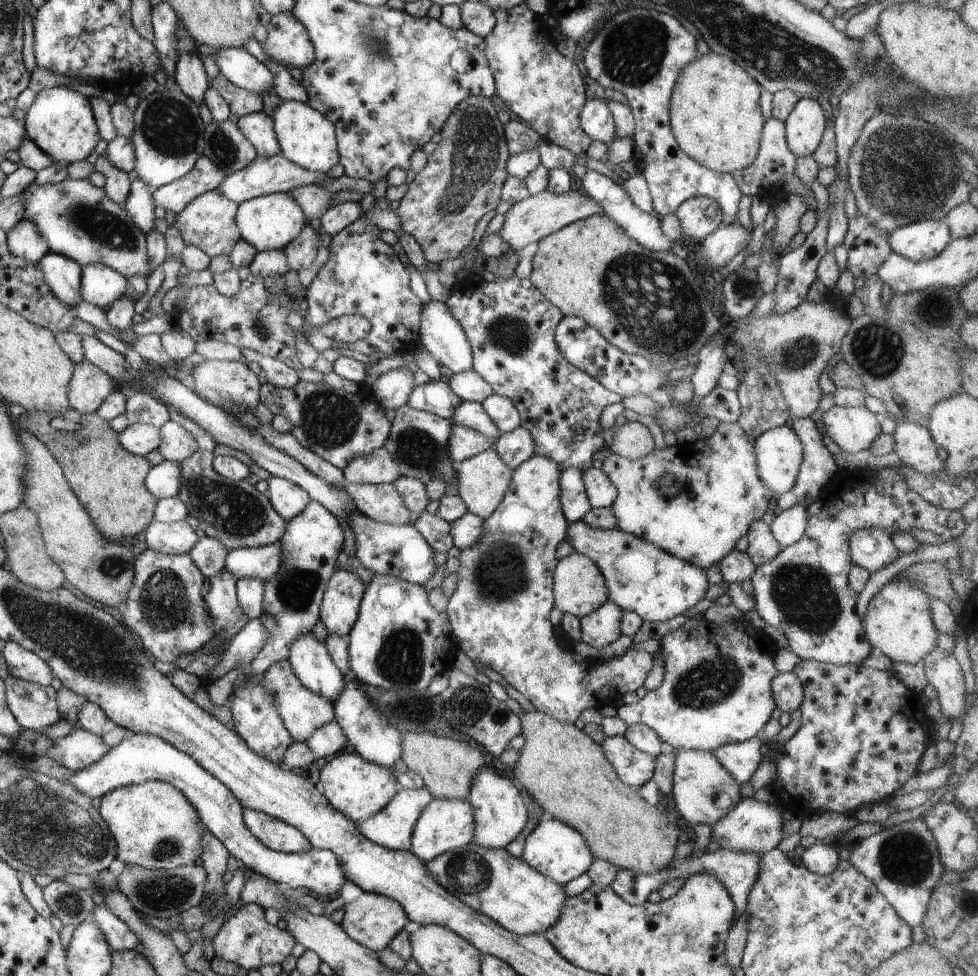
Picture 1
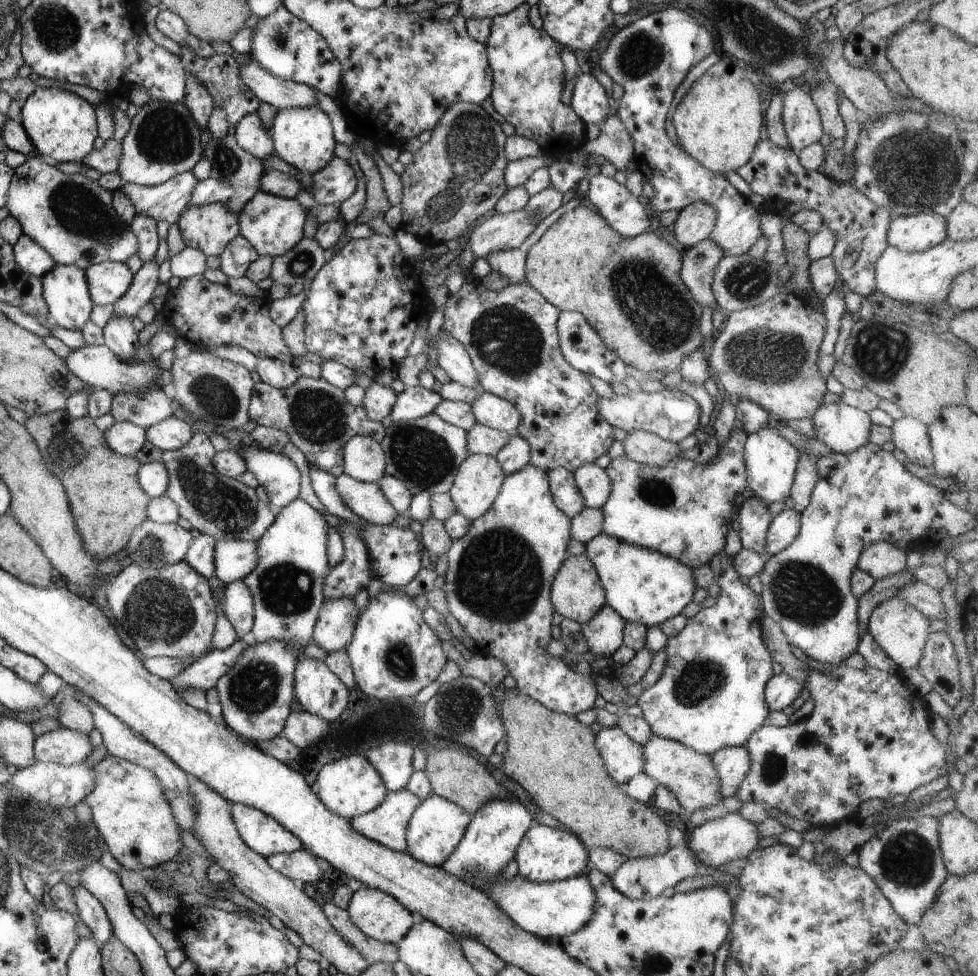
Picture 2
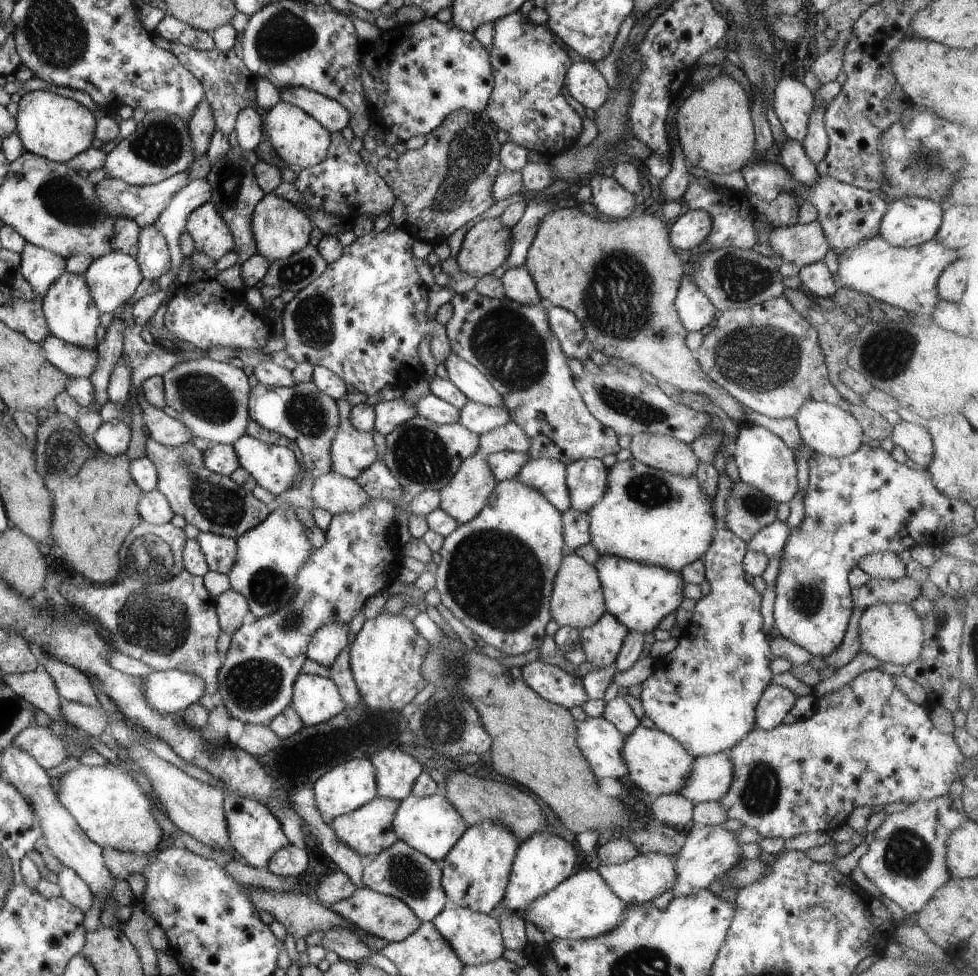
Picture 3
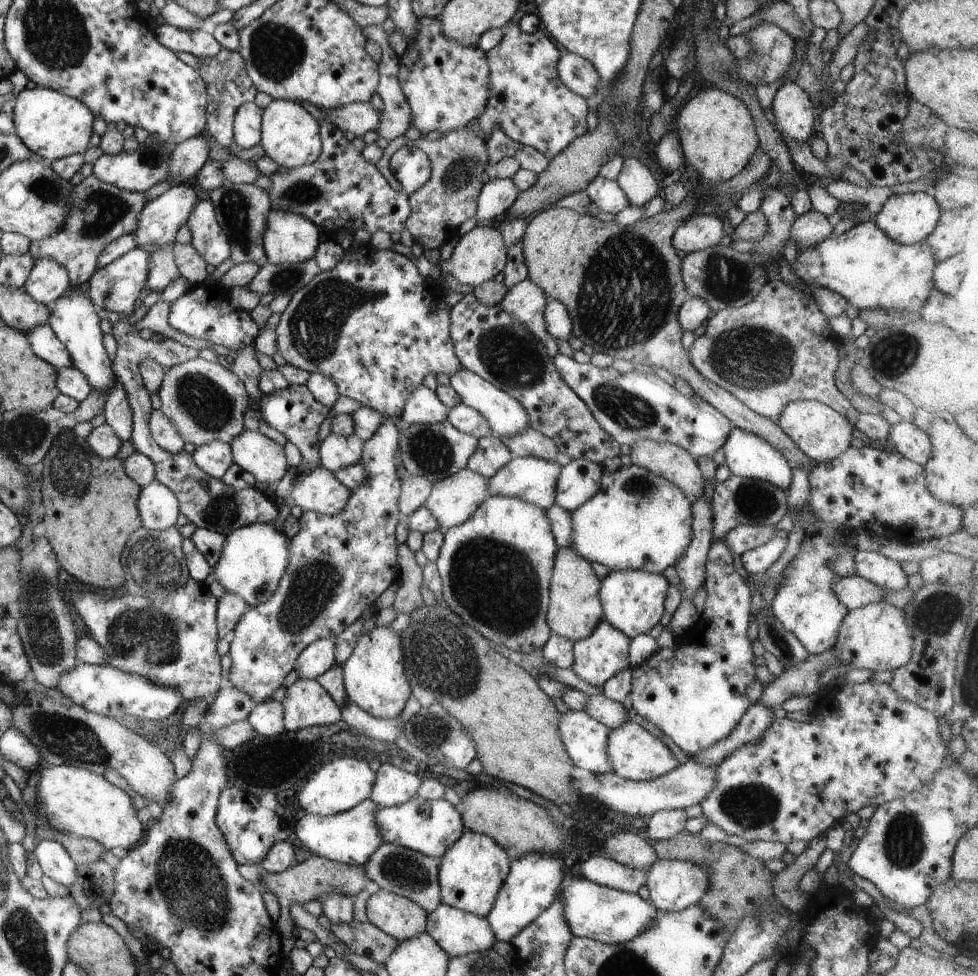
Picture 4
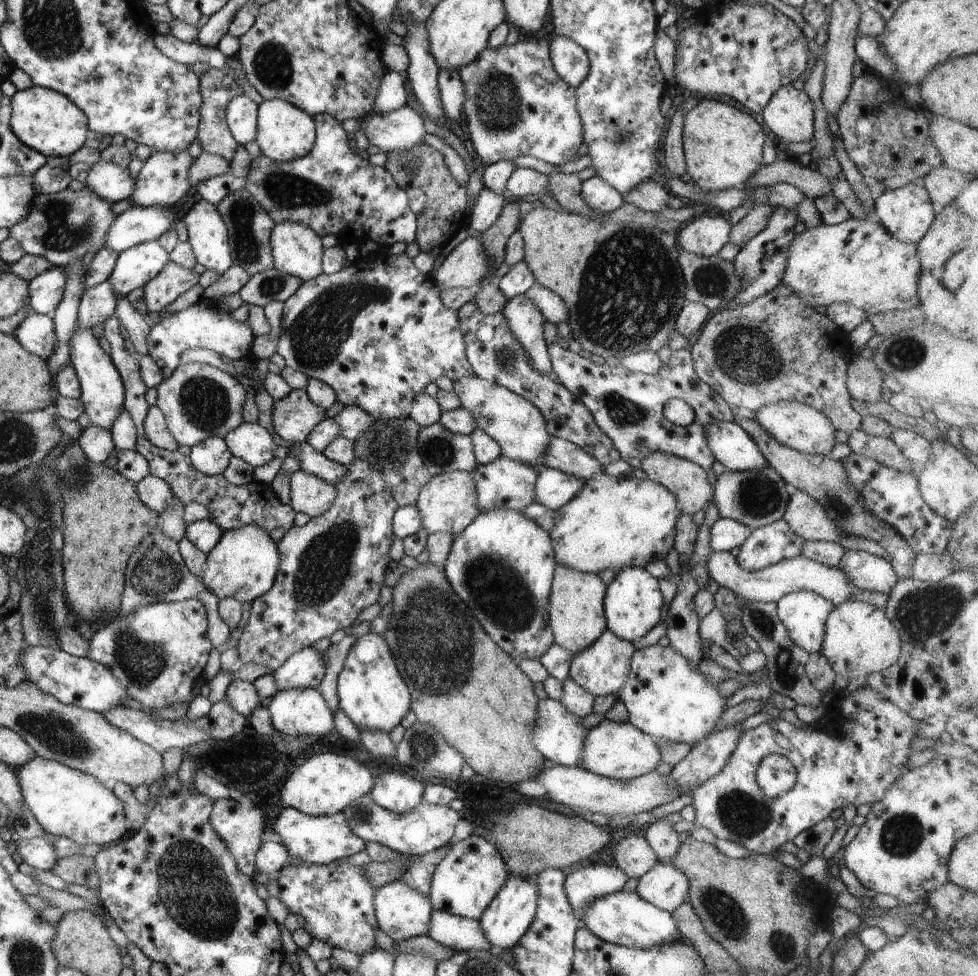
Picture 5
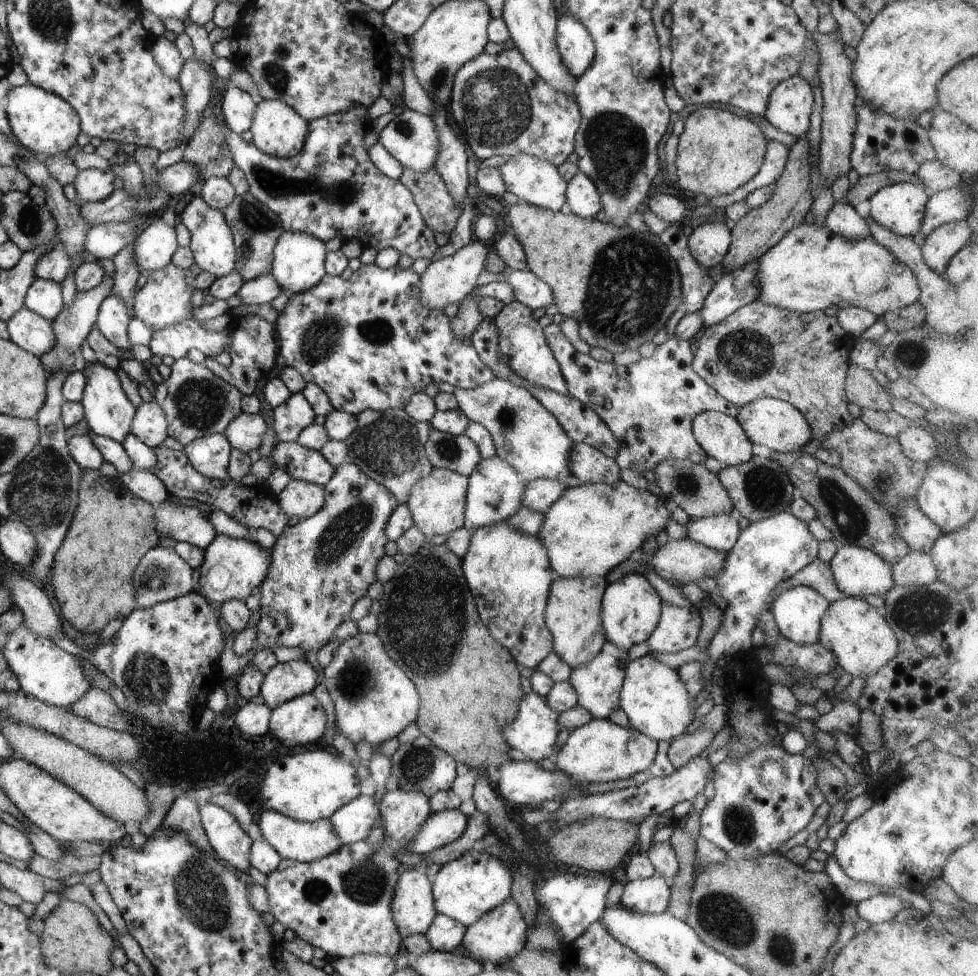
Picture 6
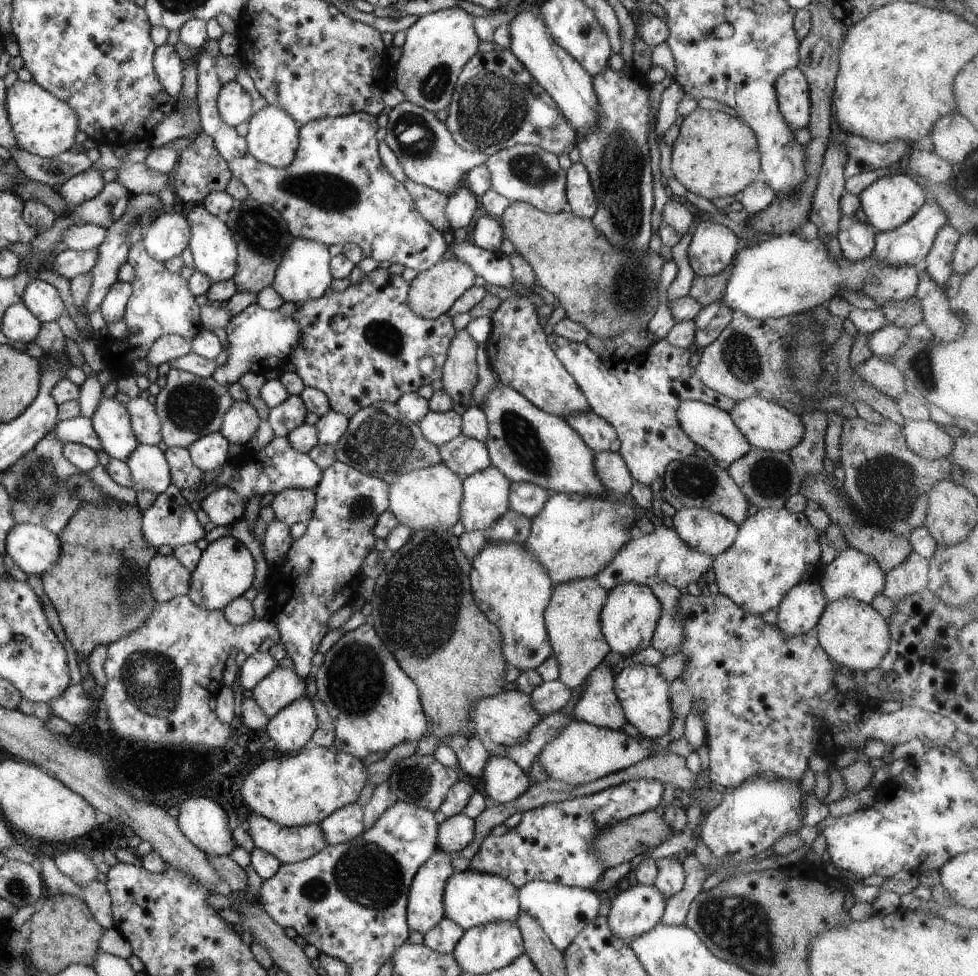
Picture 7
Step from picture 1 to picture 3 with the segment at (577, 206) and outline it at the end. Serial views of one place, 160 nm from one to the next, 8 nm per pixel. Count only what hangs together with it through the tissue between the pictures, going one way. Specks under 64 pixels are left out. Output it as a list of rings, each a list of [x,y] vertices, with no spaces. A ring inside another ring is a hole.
[[[498,217],[484,219],[467,230],[455,259],[460,268],[466,270],[464,274],[468,273],[480,278],[481,276],[492,274],[492,271],[496,267],[502,266],[507,262],[511,253],[511,246],[511,230],[507,226],[504,226]]]

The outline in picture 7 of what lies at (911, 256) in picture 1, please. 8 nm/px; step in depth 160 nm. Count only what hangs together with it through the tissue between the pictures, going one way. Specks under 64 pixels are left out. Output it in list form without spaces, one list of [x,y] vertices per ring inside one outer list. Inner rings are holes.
[[[905,173],[879,178],[864,189],[858,198],[860,199],[860,206],[866,214],[867,222],[881,233],[893,231],[901,224],[908,222],[927,201],[924,197],[924,189]]]

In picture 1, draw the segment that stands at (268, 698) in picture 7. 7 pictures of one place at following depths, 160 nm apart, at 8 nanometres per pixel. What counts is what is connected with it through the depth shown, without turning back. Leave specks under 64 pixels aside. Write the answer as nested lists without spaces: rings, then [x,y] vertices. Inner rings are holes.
[[[338,568],[326,584],[319,609],[319,620],[328,634],[349,635],[356,623],[364,592],[364,582],[356,573]]]

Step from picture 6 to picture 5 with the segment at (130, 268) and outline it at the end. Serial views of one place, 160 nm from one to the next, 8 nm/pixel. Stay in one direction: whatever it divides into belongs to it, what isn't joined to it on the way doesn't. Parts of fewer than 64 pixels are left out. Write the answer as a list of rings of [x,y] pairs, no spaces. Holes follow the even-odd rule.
[[[126,297],[117,301],[114,317],[121,321],[122,326],[126,328],[128,338],[135,351],[140,356],[149,354],[148,343],[151,328],[144,319],[145,317],[132,308]]]

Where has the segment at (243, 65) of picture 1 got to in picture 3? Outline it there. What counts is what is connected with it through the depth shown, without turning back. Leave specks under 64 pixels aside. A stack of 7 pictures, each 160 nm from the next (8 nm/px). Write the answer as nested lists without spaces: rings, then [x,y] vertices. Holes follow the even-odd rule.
[[[286,87],[279,89],[280,100],[297,106],[312,115],[326,130],[338,134],[350,125],[349,113],[335,100],[306,87]]]

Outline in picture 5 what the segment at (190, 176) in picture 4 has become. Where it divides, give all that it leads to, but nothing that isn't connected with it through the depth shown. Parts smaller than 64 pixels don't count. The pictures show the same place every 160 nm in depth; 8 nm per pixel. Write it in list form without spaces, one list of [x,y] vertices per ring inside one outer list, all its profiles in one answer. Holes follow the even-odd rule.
[[[189,149],[176,152],[157,152],[150,155],[142,166],[136,177],[136,188],[130,199],[132,206],[138,207],[172,207],[179,206],[182,198],[193,185],[189,179],[194,157],[190,155]]]

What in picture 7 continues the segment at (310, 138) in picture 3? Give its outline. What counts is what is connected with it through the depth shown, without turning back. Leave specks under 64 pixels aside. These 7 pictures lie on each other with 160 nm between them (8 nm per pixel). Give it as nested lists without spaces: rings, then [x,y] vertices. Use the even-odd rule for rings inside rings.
[[[266,105],[255,112],[245,141],[250,154],[270,167],[287,167],[299,145],[300,125],[281,108]]]

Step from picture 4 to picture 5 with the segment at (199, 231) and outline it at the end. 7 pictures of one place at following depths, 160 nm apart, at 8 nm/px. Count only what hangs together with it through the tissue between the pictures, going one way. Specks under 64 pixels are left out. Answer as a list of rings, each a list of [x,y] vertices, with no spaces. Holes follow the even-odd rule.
[[[201,199],[184,220],[188,239],[198,264],[222,274],[233,265],[227,226],[216,205]]]

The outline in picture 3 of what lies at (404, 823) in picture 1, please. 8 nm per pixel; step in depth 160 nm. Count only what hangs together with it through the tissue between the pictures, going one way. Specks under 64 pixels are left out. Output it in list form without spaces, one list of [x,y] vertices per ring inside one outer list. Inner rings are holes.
[[[376,797],[350,814],[337,816],[330,826],[334,829],[337,840],[357,854],[380,854],[399,840],[392,821],[400,803],[399,800]]]

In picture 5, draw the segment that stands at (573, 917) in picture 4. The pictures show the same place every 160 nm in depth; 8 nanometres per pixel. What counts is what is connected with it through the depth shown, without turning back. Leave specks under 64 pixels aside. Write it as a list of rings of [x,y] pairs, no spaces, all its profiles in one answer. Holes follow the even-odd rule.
[[[622,889],[594,899],[581,912],[579,919],[583,922],[583,926],[600,940],[615,945],[648,949],[682,940],[672,913],[644,900],[636,891],[627,892]]]

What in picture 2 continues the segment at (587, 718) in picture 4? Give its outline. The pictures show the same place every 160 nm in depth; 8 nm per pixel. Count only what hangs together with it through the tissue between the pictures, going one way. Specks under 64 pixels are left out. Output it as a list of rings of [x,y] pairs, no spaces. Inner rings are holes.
[[[603,728],[595,735],[595,745],[604,759],[608,774],[619,785],[626,784],[633,776],[643,772],[643,746],[630,739],[621,728]]]

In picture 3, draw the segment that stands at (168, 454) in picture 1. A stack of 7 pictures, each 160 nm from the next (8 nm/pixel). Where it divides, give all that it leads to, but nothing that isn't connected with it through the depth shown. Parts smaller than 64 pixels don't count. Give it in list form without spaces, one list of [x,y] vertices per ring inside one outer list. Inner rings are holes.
[[[143,402],[141,408],[147,434],[155,441],[169,447],[177,447],[191,440],[191,432],[162,409],[157,409],[148,402]]]

